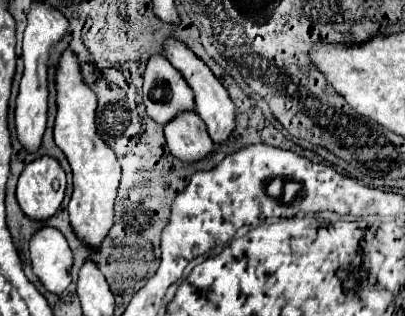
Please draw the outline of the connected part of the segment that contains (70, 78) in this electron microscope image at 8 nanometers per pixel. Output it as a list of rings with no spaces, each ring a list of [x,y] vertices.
[[[65,51],[57,69],[57,119],[55,119],[55,143],[67,155],[73,169],[73,197],[69,201],[69,219],[77,237],[97,247],[113,225],[113,201],[117,195],[121,167],[115,153],[101,141],[95,129],[95,93],[81,81],[77,57]]]

